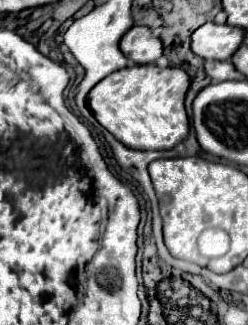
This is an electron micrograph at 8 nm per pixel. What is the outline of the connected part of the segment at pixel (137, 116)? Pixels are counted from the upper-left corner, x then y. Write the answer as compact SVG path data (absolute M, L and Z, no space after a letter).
M156 64L128 66L112 72L88 94L94 118L124 146L140 150L170 150L188 136L190 122L184 110L184 96L190 76L180 68L160 68Z

